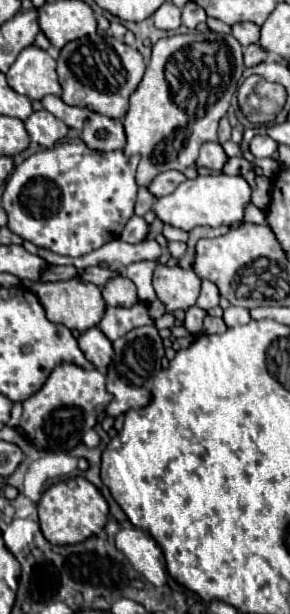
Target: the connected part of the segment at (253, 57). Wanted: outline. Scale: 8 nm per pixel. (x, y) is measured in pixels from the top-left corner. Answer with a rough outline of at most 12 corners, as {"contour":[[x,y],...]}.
{"contour":[[258,45],[244,47],[244,65],[266,61],[268,53]]}

